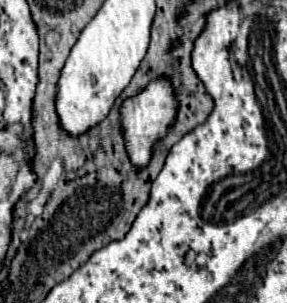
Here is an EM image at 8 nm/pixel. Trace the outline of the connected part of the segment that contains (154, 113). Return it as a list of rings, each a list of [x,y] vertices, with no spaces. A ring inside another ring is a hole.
[[[166,79],[152,81],[142,93],[126,99],[122,103],[120,113],[122,113],[122,127],[124,127],[128,155],[136,167],[144,167],[150,161],[154,143],[164,137],[166,129],[174,123],[174,117],[176,117],[176,99],[172,97],[170,83]]]

